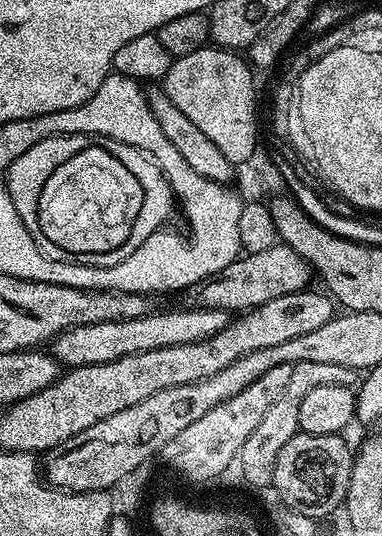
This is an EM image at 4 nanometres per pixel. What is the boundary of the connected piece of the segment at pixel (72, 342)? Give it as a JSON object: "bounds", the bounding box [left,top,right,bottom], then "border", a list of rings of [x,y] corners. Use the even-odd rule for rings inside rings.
{"bounds":[51,309,231,369],"border":[[[169,309],[166,313],[154,311],[139,319],[119,319],[111,323],[87,323],[63,331],[51,342],[51,352],[62,366],[78,369],[84,365],[111,363],[127,355],[139,355],[143,351],[155,351],[161,347],[179,347],[183,343],[195,343],[213,337],[229,324],[231,317],[224,309]]]}

